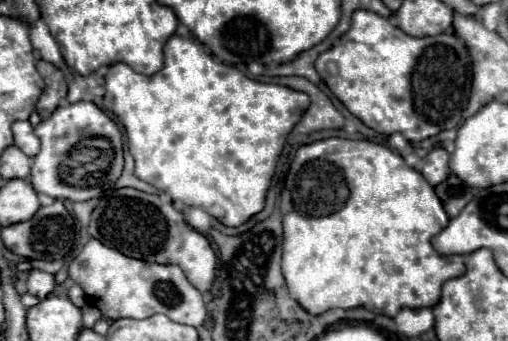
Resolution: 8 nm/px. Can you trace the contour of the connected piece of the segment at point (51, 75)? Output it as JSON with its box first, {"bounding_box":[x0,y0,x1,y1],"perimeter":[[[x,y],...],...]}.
{"bounding_box":[37,61,67,119],"perimeter":[[[39,61],[37,71],[43,75],[45,85],[47,85],[37,103],[37,113],[41,115],[41,119],[47,119],[57,109],[59,101],[67,95],[67,83],[63,79],[63,73],[47,61]]]}

